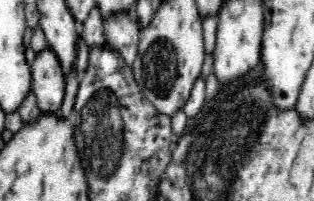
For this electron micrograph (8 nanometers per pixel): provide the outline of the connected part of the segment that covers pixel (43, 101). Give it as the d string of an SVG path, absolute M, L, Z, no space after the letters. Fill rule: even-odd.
M45 47L30 63L32 73L31 88L36 95L41 113L58 112L64 100L64 71L56 53Z

